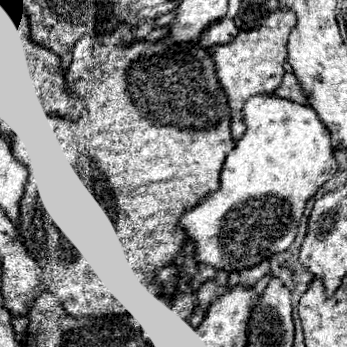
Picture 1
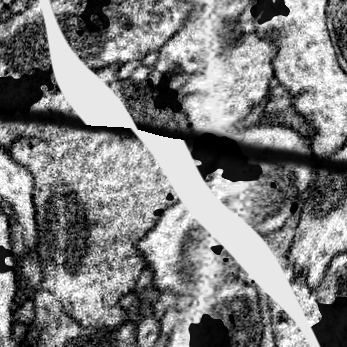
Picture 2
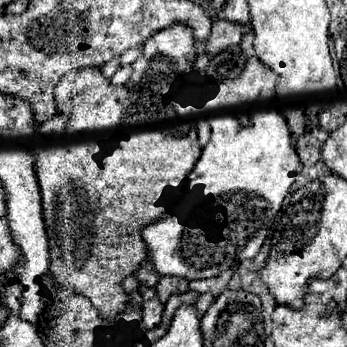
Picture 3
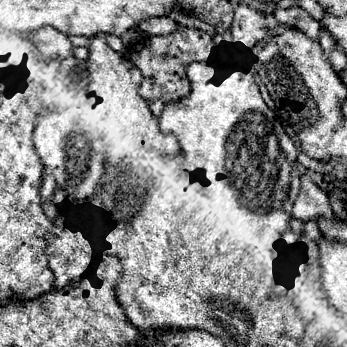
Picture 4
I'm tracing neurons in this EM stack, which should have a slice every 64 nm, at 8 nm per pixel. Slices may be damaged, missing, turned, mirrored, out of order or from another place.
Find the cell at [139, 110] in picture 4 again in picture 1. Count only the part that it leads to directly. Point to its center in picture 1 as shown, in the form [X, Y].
[255, 63]

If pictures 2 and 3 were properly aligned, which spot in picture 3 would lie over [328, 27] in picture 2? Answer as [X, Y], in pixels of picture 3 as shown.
[331, 52]

